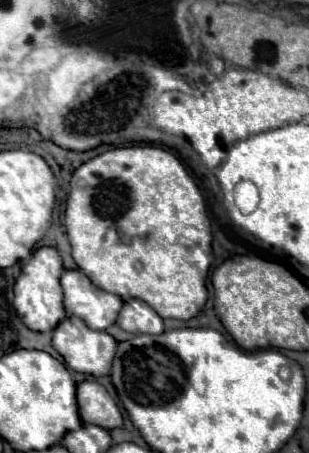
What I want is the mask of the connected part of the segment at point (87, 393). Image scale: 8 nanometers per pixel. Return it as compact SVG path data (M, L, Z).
M84 380L76 388L76 400L80 418L88 424L102 426L106 430L122 426L122 414L106 388L94 380Z

